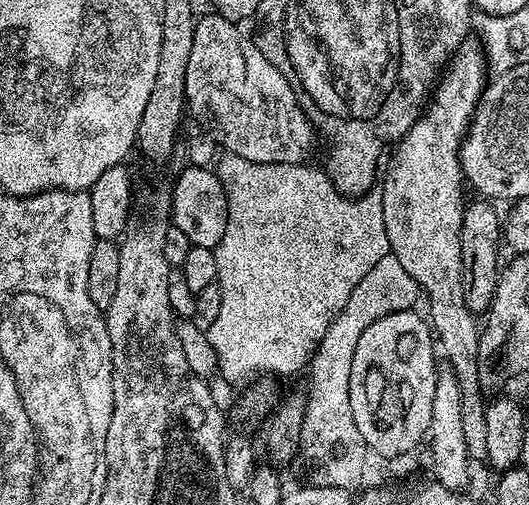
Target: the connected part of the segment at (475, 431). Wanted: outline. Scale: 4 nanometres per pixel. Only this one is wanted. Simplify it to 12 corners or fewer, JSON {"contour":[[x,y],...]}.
{"contour":[[463,41],[381,178],[390,253],[430,300],[488,455],[458,153],[488,84]]}

